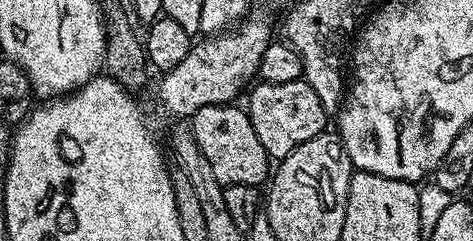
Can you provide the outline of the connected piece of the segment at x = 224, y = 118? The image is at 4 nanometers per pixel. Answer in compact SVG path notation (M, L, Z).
M219 103L198 109L190 116L194 141L198 143L202 157L210 161L210 170L221 187L250 185L259 188L269 178L270 160L266 149L262 149L262 141L258 141L258 133L254 133L254 125L247 110L243 106L236 106L232 103Z

